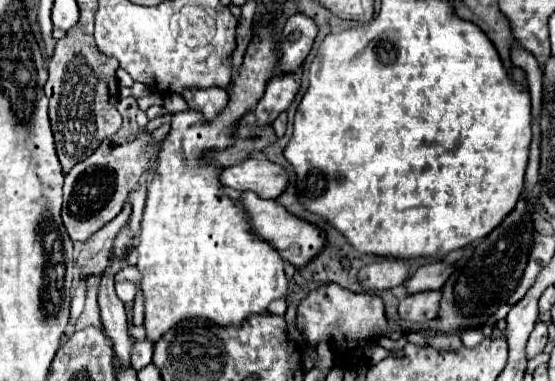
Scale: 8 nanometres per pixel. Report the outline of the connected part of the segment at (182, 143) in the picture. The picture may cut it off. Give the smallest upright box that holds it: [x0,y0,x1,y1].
[137,24,287,342]

